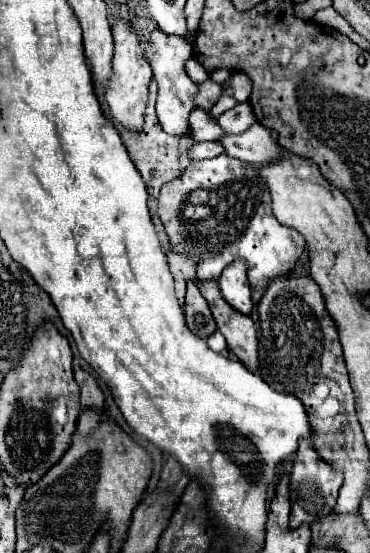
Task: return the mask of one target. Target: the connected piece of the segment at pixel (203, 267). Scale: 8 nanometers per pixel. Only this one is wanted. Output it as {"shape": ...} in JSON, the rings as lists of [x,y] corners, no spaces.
{"shape":[[[225,154],[189,164],[181,176],[167,182],[157,198],[157,218],[169,238],[169,246],[177,254],[195,260],[197,282],[213,282],[237,258],[247,262],[247,278],[253,290],[253,300],[259,302],[273,278],[291,274],[299,266],[299,256],[305,250],[305,240],[293,228],[279,224],[271,212],[271,196],[265,182],[259,178],[259,166],[229,158]]]}

